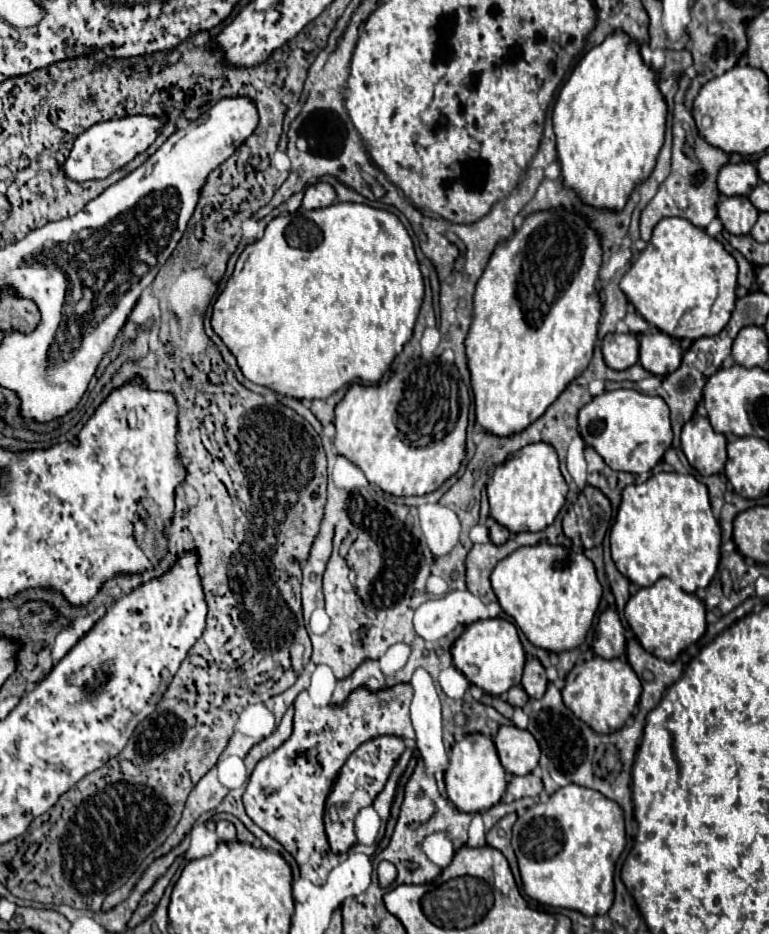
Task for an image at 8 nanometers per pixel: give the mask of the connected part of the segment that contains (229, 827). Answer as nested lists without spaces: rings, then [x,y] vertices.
[[[218,821],[218,823],[216,823],[216,835],[218,835],[222,841],[232,841],[232,839],[236,839],[236,827],[234,827],[234,823],[230,823],[230,821]]]

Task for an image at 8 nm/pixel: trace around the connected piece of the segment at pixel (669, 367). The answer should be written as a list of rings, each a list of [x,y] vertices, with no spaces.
[[[652,329],[640,335],[640,363],[654,375],[668,375],[680,367],[682,347],[680,339],[666,335],[664,331]]]

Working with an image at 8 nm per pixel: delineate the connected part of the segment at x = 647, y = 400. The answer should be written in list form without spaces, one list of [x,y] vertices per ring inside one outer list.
[[[634,389],[604,391],[580,409],[578,429],[586,445],[594,447],[596,453],[614,471],[626,471],[636,475],[650,473],[672,445],[670,409],[658,395],[644,395]]]

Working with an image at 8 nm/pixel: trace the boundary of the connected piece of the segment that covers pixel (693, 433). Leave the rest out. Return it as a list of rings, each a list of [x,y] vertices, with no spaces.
[[[694,415],[682,427],[682,451],[700,475],[716,475],[724,471],[726,437],[710,427],[708,417]]]

